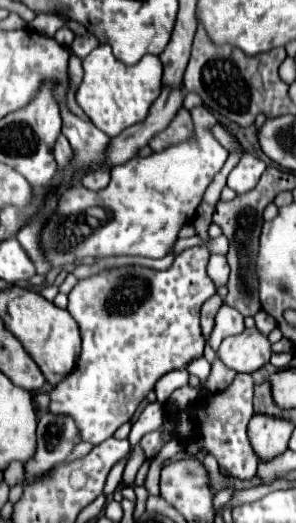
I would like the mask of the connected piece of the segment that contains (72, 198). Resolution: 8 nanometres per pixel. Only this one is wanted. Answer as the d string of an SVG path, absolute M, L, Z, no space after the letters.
M195 106L191 116L195 122L195 136L191 140L147 158L137 156L113 168L111 182L103 190L93 192L75 186L75 190L69 188L61 194L57 210L47 218L39 236L41 250L47 254L51 268L67 266L87 256L163 258L171 252L177 232L183 224L191 222L209 182L223 168L229 154L209 132L217 118L205 106Z

